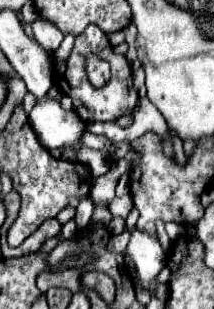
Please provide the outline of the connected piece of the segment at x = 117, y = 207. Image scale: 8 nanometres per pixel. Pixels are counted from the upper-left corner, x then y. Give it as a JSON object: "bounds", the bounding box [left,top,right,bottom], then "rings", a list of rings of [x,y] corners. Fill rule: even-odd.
{"bounds":[107,195,133,217],"rings":[[[123,195],[123,197],[113,197],[109,203],[107,203],[107,209],[113,213],[113,217],[127,217],[129,211],[133,209],[133,203],[131,203],[131,195]]]}

